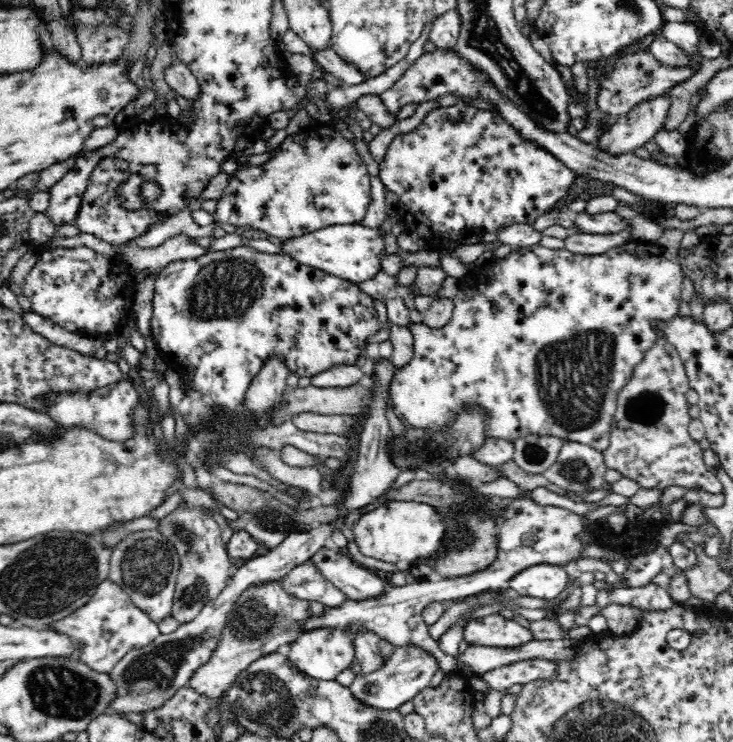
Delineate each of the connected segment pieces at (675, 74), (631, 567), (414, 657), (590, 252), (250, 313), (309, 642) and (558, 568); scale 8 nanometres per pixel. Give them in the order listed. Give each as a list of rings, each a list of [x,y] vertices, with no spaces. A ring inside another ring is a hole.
[[[650,51],[630,52],[625,56],[620,54],[616,64],[607,68],[606,75],[599,77],[600,91],[596,96],[596,106],[605,114],[611,114],[615,119],[630,112],[638,103],[648,101],[659,94],[664,94],[670,86],[688,80],[695,70],[686,67],[664,67],[654,59]]]
[[[658,543],[658,548],[648,554],[635,554],[623,575],[628,587],[643,587],[650,584],[658,572],[672,567],[674,566],[668,549]]]
[[[416,646],[395,647],[384,664],[374,672],[358,674],[349,687],[351,696],[371,708],[394,711],[405,702],[413,700],[418,693],[430,684],[434,672],[438,670],[438,661],[428,651]]]
[[[622,231],[620,234],[569,233],[563,241],[563,249],[579,256],[600,256],[610,248],[621,246],[630,240],[631,231]]]
[[[238,246],[224,250],[224,252],[209,252],[191,260],[178,260],[167,264],[160,276],[155,281],[155,292],[153,293],[153,313],[150,318],[151,334],[158,343],[161,354],[161,361],[170,370],[177,372],[180,377],[187,379],[194,385],[203,401],[210,406],[224,408],[225,410],[244,412],[243,400],[252,379],[260,372],[270,358],[278,358],[288,367],[288,372],[293,372],[300,376],[316,376],[320,372],[328,370],[331,366],[339,364],[356,365],[359,358],[363,356],[363,351],[369,346],[369,336],[376,334],[378,328],[378,314],[374,309],[374,298],[362,291],[358,283],[343,280],[306,265],[298,263],[296,260],[284,254],[264,254],[250,246]]]
[[[322,627],[304,631],[289,644],[287,654],[300,672],[318,680],[335,680],[336,676],[346,670],[355,661],[355,648],[352,635],[343,629]]]
[[[536,564],[522,570],[508,582],[508,590],[520,596],[534,598],[556,598],[564,589],[570,587],[570,576],[564,566],[554,564]]]

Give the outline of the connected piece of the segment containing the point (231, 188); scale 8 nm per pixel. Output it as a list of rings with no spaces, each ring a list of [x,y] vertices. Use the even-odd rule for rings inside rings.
[[[317,125],[313,128],[308,128],[299,134],[288,135],[281,145],[276,150],[275,155],[268,159],[268,161],[258,165],[244,166],[241,170],[236,171],[235,175],[230,177],[228,185],[223,189],[222,196],[216,202],[216,211],[211,214],[213,223],[218,223],[220,226],[223,223],[228,223],[235,228],[246,227],[252,229],[259,229],[267,235],[276,237],[280,240],[294,239],[309,232],[320,230],[320,228],[333,227],[340,224],[362,224],[365,214],[367,212],[368,204],[370,204],[370,175],[366,169],[366,162],[356,153],[352,141],[342,137],[340,132],[330,125]]]

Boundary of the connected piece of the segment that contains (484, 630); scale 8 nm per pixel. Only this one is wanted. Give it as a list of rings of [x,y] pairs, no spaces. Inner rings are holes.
[[[492,610],[490,614],[466,623],[462,639],[470,645],[506,648],[526,644],[534,639],[534,635],[530,629],[513,619],[493,614]]]

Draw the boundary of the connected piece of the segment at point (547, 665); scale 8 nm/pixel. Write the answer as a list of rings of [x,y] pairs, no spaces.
[[[541,658],[518,661],[488,670],[481,677],[494,691],[504,691],[513,684],[525,685],[535,680],[554,680],[557,677],[557,663]]]

